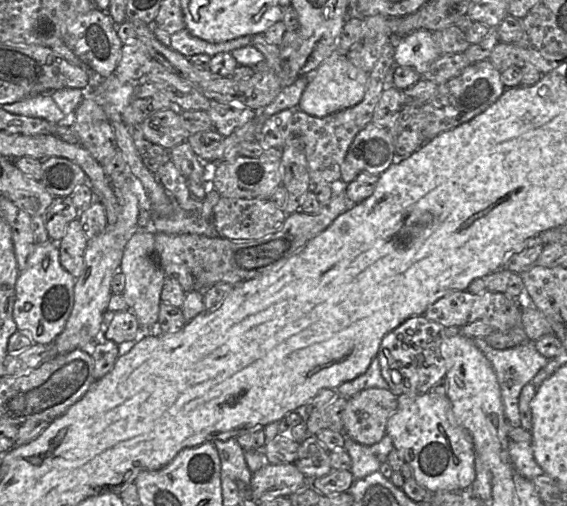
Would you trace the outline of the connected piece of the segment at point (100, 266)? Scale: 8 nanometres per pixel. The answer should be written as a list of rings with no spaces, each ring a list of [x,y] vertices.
[[[128,179],[122,192],[122,211],[114,225],[88,240],[84,255],[84,269],[76,278],[74,286],[74,305],[66,322],[64,330],[55,338],[54,343],[58,355],[69,353],[75,349],[95,349],[96,341],[100,338],[103,315],[108,309],[112,296],[111,282],[114,274],[120,270],[120,265],[126,245],[138,231],[139,201],[131,190],[131,179]]]

